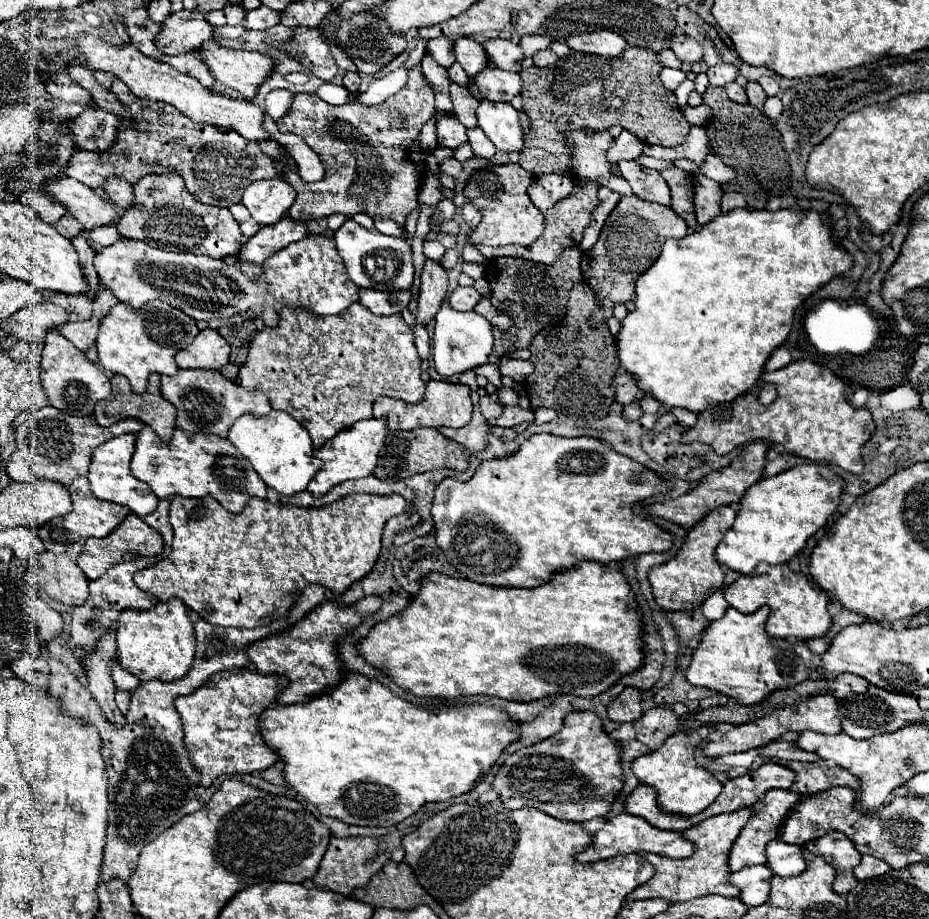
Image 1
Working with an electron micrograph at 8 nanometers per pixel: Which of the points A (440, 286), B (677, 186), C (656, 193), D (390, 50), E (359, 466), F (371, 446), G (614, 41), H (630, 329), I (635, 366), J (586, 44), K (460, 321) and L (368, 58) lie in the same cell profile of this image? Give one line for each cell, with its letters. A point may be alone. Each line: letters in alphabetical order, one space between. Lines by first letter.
A
B
C
D L
E F
G J
H I
K

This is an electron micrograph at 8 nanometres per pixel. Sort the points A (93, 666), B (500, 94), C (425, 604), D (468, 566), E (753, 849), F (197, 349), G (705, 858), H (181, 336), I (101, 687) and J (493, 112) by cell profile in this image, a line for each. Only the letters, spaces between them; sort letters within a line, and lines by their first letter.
A I
B
C
D
E
F
G
H
J

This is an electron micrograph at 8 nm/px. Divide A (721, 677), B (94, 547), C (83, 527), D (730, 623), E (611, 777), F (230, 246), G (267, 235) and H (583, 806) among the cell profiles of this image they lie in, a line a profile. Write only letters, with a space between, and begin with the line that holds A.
A D
B
C
E H
F
G

